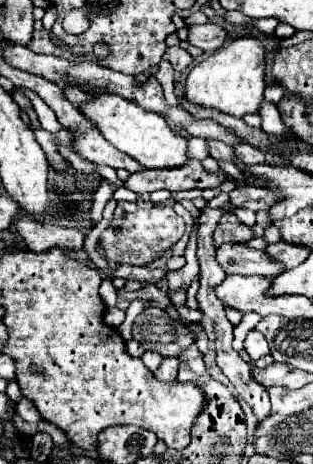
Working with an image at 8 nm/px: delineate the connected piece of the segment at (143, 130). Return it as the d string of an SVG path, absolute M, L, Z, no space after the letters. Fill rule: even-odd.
M94 94L98 102L92 102L86 106L86 118L98 126L102 136L120 152L132 156L138 160L144 168L178 168L188 164L188 136L182 136L174 128L168 126L168 122L158 116L142 110L140 106L134 106L132 102L126 102L124 98L118 98L116 94Z

